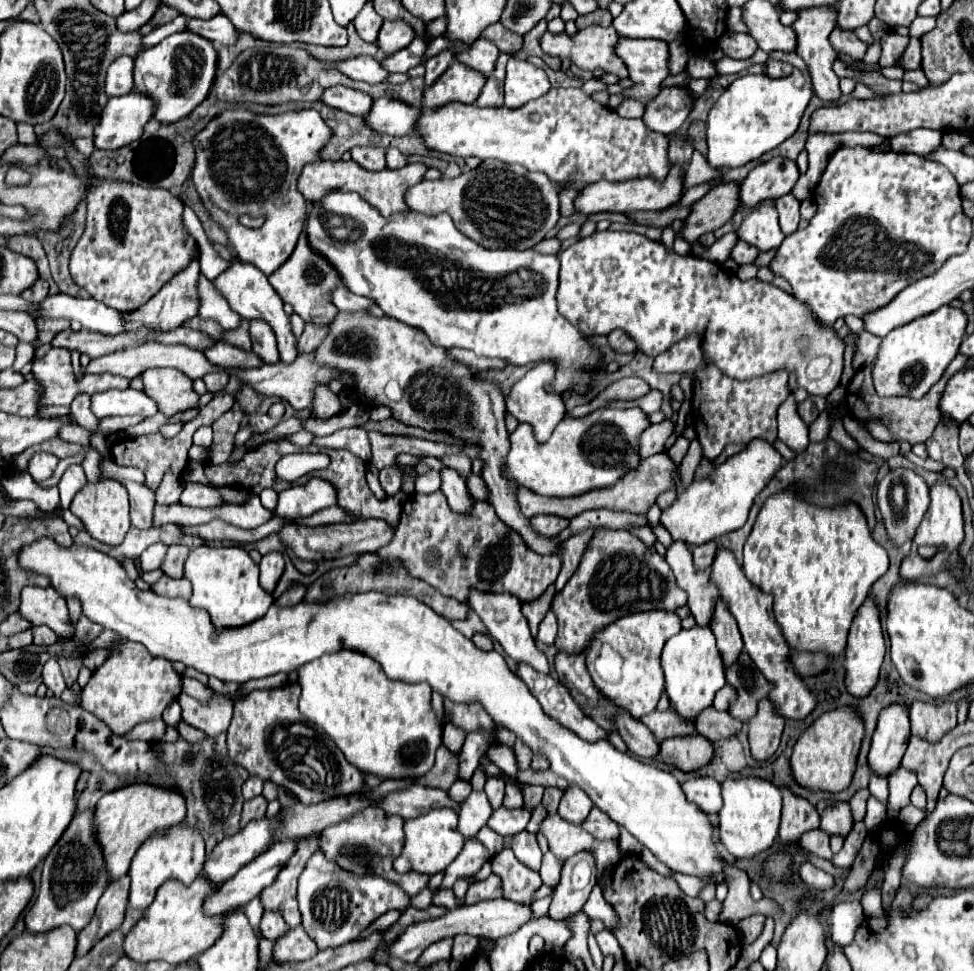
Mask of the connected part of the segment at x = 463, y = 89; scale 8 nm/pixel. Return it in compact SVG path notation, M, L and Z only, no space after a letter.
M453 62L431 86L425 86L423 92L423 108L435 110L451 102L473 104L485 84L485 76L473 72L461 62Z

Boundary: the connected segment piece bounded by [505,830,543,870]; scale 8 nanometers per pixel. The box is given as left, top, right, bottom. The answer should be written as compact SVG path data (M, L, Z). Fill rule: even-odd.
M523 830L519 834L515 834L513 838L505 840L505 846L513 848L515 856L529 868L533 870L539 870L539 864L541 864L541 850L539 850L539 844L537 844L537 836Z

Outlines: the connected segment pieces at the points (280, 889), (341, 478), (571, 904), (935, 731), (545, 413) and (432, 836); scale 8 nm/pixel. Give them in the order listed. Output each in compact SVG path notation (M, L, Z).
M303 840L297 846L297 852L291 856L291 860L279 872L277 880L259 894L263 908L271 912L279 912L291 928L301 924L301 912L297 904L297 880L305 870L309 856L317 848L319 848L317 840Z
M327 450L327 454L331 456L331 464L329 468L325 470L319 470L315 476L319 478L325 478L329 480L331 484L335 484L337 492L339 492L339 506L343 506L345 510L353 512L357 518L383 518L387 520L391 526L397 526L397 520L401 516L401 506L403 506L403 500L407 498L405 492L399 492L399 498L395 498L395 502L379 502L371 488L367 486L367 480L365 480L365 472L367 472L367 462L361 460L359 456L351 454L349 450Z
M583 850L565 860L561 870L561 880L555 888L549 916L553 920L563 920L573 912L579 912L589 898L589 892L597 884L597 866L593 878L595 856L591 850Z
M913 702L909 708L911 734L927 740L929 744L939 742L945 732L957 724L957 704L955 702Z
M541 362L535 368L531 368L511 388L511 394L507 396L507 412L513 414L519 422L529 422L533 426L533 432L537 436L537 442L549 440L549 436L553 434L555 426L565 418L565 402L563 402L563 396L559 392L547 390L547 384L551 384L551 380L555 380L555 372L557 372L557 368L555 368L553 362Z
M435 808L427 812L425 816L405 820L405 846L401 856L395 860L395 870L397 872L407 872L407 870L417 870L423 874L437 874L445 870L463 850L465 838L457 832L459 816L453 812L453 808Z

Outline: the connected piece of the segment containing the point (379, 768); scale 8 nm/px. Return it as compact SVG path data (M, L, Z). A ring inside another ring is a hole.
M343 648L335 654L321 656L299 670L299 684L303 688L299 710L313 724L321 726L327 736L343 750L345 758L357 766L361 772L375 774L379 778L389 776L421 776L429 772L435 760L435 750L441 746L443 726L431 710L431 686L427 682L407 684L395 682L385 676L379 662L371 656Z

